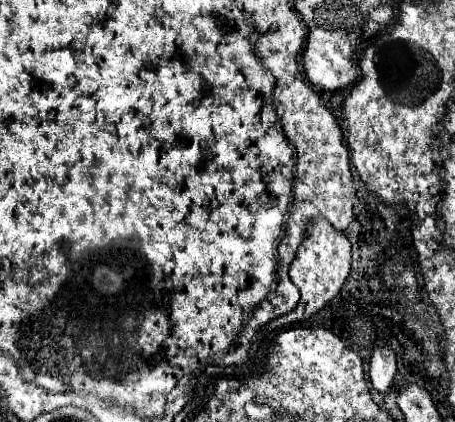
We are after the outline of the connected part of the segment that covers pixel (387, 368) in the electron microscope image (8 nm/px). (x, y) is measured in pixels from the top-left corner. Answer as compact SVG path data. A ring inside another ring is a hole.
M379 344L373 354L371 354L371 360L369 360L369 378L371 378L371 384L377 392L387 392L393 384L393 378L397 374L397 362L395 362L395 352L385 346L385 344Z

